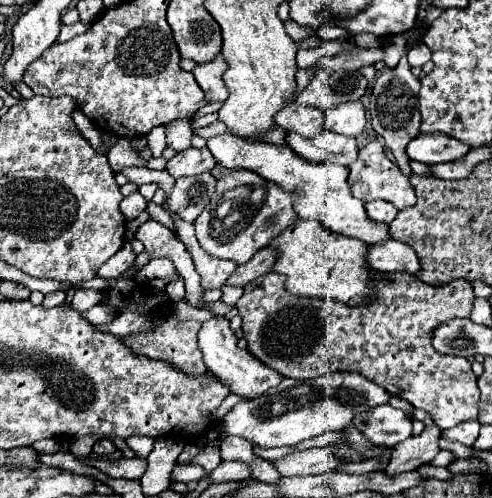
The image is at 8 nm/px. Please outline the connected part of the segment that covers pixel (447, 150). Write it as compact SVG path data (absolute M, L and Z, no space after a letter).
M418 134L406 146L406 154L410 160L418 160L424 164L440 164L440 162L454 162L466 156L470 148L460 140L450 140L450 136L436 134Z

